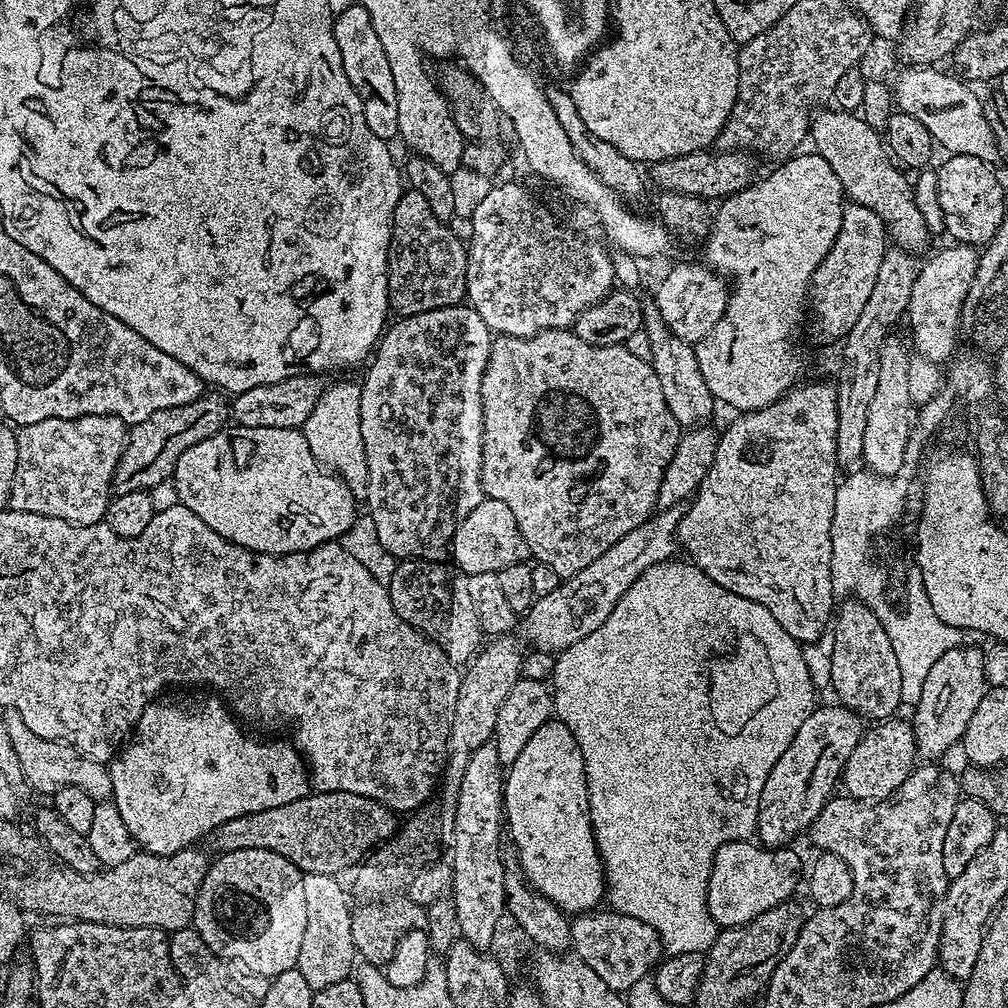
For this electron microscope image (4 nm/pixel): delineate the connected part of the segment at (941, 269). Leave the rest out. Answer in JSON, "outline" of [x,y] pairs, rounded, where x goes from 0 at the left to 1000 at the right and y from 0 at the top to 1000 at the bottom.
{"outline":[[[944,240],[941,243],[941,246],[937,246],[934,250],[926,249],[920,255],[922,258],[912,263],[907,276],[907,288],[903,288],[903,304],[899,311],[899,322],[905,328],[904,344],[912,352],[932,362],[943,358],[949,348],[948,332],[954,329],[954,304],[962,288],[962,280],[966,280],[970,255],[969,247],[963,242]]]}

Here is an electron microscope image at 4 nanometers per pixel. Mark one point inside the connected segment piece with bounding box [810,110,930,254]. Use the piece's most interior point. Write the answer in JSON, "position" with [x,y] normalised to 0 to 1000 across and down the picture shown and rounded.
{"position":[850,151]}

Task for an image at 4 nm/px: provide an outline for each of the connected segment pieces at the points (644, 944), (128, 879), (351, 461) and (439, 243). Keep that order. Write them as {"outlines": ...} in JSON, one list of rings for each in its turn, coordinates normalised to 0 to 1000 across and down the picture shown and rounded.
{"outlines":[[[[606,903],[595,904],[574,906],[566,914],[566,943],[581,954],[581,958],[585,958],[585,962],[605,978],[605,982],[619,986],[629,978],[629,974],[640,971],[652,959],[657,948],[655,931],[648,921],[633,911]]],[[[198,839],[166,847],[135,843],[125,855],[88,869],[63,859],[28,865],[25,869],[8,869],[4,885],[28,907],[37,905],[63,915],[104,917],[110,921],[154,921],[156,926],[170,927],[190,917],[196,883],[207,856],[208,849]]],[[[353,379],[326,380],[320,396],[308,407],[308,415],[304,415],[300,428],[308,442],[308,450],[312,450],[316,460],[336,472],[350,492],[361,494],[365,490],[365,467],[363,442],[359,442],[359,407],[353,409],[353,386],[356,383]]],[[[402,188],[391,208],[389,235],[385,244],[385,305],[394,314],[435,308],[461,297],[464,248],[427,208],[419,192]]]]}

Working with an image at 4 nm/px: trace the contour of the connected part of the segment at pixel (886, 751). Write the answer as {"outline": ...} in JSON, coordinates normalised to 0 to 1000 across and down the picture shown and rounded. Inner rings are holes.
{"outline":[[[882,712],[872,715],[858,725],[857,731],[847,740],[843,752],[835,767],[835,782],[847,794],[868,796],[877,794],[899,772],[903,772],[905,763],[910,761],[909,733],[904,717],[900,713]]]}

